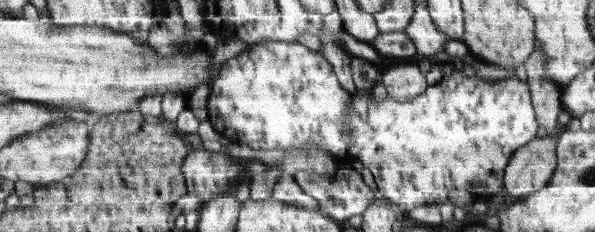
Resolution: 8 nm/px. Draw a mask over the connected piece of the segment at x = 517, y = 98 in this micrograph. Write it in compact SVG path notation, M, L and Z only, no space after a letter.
M266 39L258 44L252 44L251 47L242 51L240 54L226 60L222 67L221 73L217 79L210 85L211 95L208 101L208 120L211 122L213 129L226 137L230 141L246 143L256 151L275 151L282 148L280 144L280 131L286 144L284 150L290 147L304 147L306 151L312 151L316 147L324 149L326 153L334 155L339 162L352 162L356 160L360 162L366 169L373 174L374 181L383 196L395 203L406 213L416 207L436 206L437 204L448 201L448 193L452 190L466 190L473 197L479 197L481 200L487 200L487 197L494 195L505 188L505 171L509 166L514 152L520 150L521 147L528 145L538 135L538 117L533 104L533 96L527 81L521 81L517 76L500 81L484 81L478 76L466 76L457 68L454 75L442 77L436 84L429 86L424 94L419 95L412 101L402 102L398 99L389 97L384 101L372 99L370 94L353 94L342 87L334 67L330 65L330 61L320 52L314 52L298 42L280 42Z

